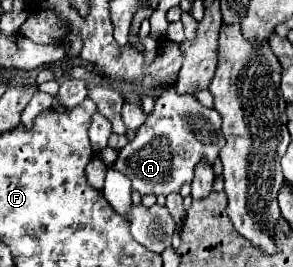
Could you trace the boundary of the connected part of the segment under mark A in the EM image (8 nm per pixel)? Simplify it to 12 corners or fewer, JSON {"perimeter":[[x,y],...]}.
{"perimeter":[[164,88],[114,162],[140,194],[180,192],[224,146],[220,114]]}

